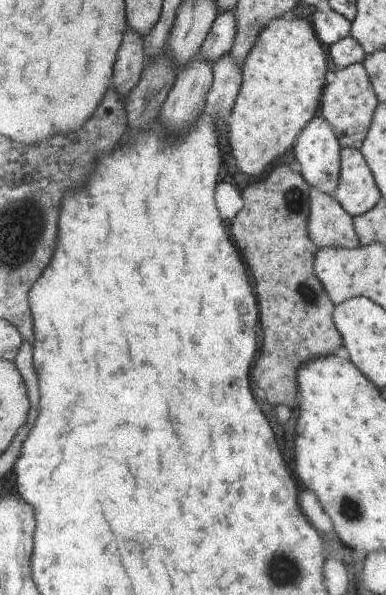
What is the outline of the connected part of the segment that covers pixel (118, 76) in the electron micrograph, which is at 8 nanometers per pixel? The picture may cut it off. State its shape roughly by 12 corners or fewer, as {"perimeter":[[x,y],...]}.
{"perimeter":[[124,34],[111,80],[125,96],[145,67],[144,37]]}

